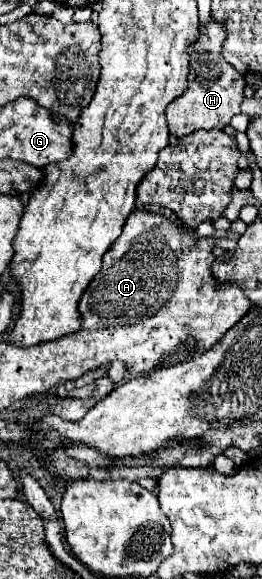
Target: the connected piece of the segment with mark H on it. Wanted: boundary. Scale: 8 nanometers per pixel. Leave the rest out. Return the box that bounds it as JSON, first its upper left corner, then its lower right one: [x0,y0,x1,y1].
[167,18,245,138]

